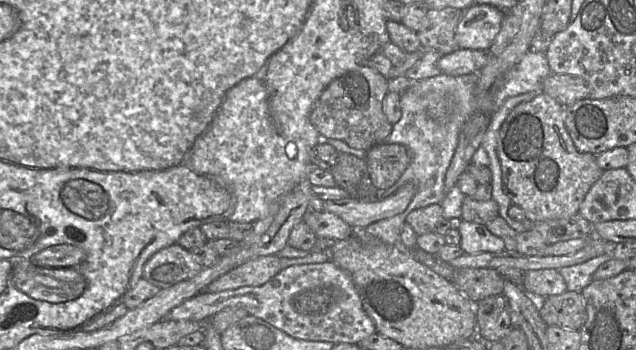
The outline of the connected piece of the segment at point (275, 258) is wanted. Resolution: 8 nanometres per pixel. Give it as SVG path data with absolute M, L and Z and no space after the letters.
M277 254L256 257L222 275L204 291L217 293L244 286L261 286L281 270L280 257Z

